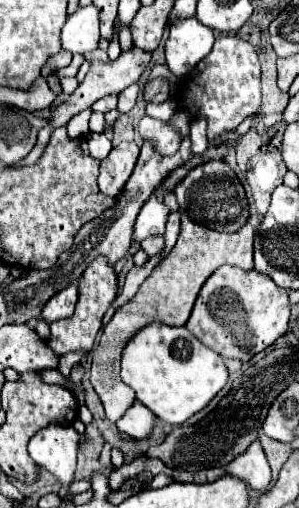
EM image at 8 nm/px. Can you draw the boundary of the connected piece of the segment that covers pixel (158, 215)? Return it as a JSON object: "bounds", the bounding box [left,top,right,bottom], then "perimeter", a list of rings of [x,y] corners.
{"bounds":[133,195,169,241],"perimeter":[[[155,195],[149,197],[137,215],[137,221],[133,227],[133,241],[143,241],[153,235],[163,235],[167,215],[169,215],[169,209],[163,205],[163,201],[157,199]]]}

